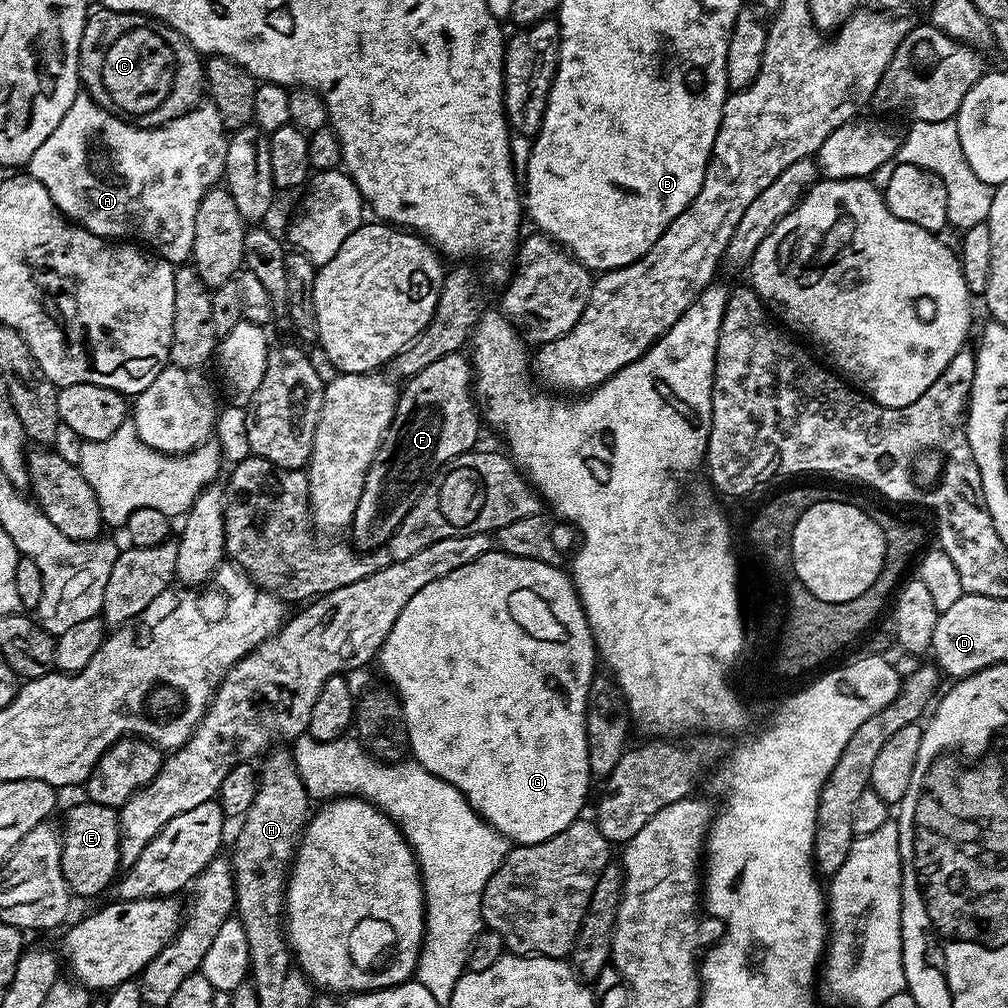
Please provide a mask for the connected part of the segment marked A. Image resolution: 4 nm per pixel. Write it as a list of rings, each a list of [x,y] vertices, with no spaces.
[[[87,94],[77,96],[75,102],[70,106],[70,110],[66,110],[66,118],[62,118],[62,122],[58,122],[54,134],[50,134],[50,138],[46,138],[46,142],[42,142],[42,146],[38,146],[38,150],[34,150],[34,154],[29,158],[26,165],[27,171],[38,182],[42,182],[42,186],[46,186],[46,190],[50,194],[52,201],[57,204],[60,211],[69,220],[79,224],[80,227],[86,230],[90,230],[95,236],[123,238],[128,242],[136,241],[141,245],[147,246],[149,249],[155,250],[164,260],[170,261],[173,266],[187,265],[192,258],[194,230],[196,229],[196,219],[198,218],[200,203],[204,201],[204,196],[208,191],[221,183],[224,167],[226,166],[226,150],[228,149],[229,133],[224,127],[222,118],[213,104],[210,102],[201,102],[195,108],[191,108],[188,112],[184,112],[178,118],[174,118],[170,122],[160,125],[158,128],[149,128],[147,126],[135,128],[132,125],[135,123],[124,123],[128,125],[120,123],[124,122],[122,122],[121,117],[115,111],[100,107]]]

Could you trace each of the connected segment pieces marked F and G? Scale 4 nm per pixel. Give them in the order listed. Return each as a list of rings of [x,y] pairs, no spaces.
[[[463,351],[438,358],[426,370],[407,377],[405,384],[396,402],[392,427],[368,468],[362,498],[352,519],[351,539],[361,550],[385,544],[398,530],[402,518],[410,514],[429,480],[454,458],[473,451],[480,436],[482,420],[473,396],[474,369]]]
[[[493,550],[482,554],[482,558],[466,566],[458,566],[458,570],[450,570],[446,578],[438,578],[430,582],[430,586],[422,586],[422,590],[418,590],[418,594],[414,594],[414,598],[406,602],[402,614],[398,614],[398,622],[394,622],[386,642],[380,647],[379,664],[389,681],[384,680],[395,689],[404,708],[410,752],[415,763],[421,764],[438,778],[450,782],[450,786],[457,788],[466,798],[466,802],[470,802],[473,810],[491,828],[498,830],[505,840],[516,846],[546,842],[546,838],[554,838],[554,834],[566,830],[566,826],[581,819],[583,812],[580,811],[588,800],[588,783],[593,783],[594,780],[588,757],[586,706],[590,682],[598,672],[598,653],[584,607],[580,604],[580,595],[572,585],[571,575],[564,568],[555,568],[546,562],[518,558]]]

